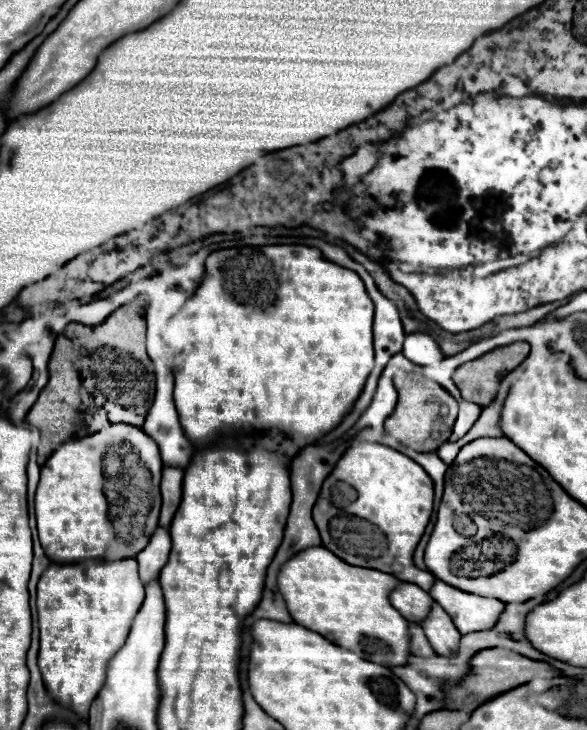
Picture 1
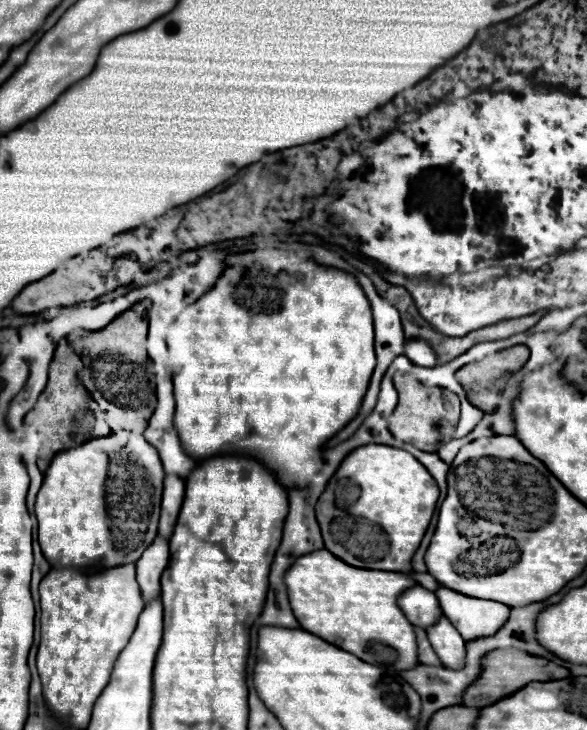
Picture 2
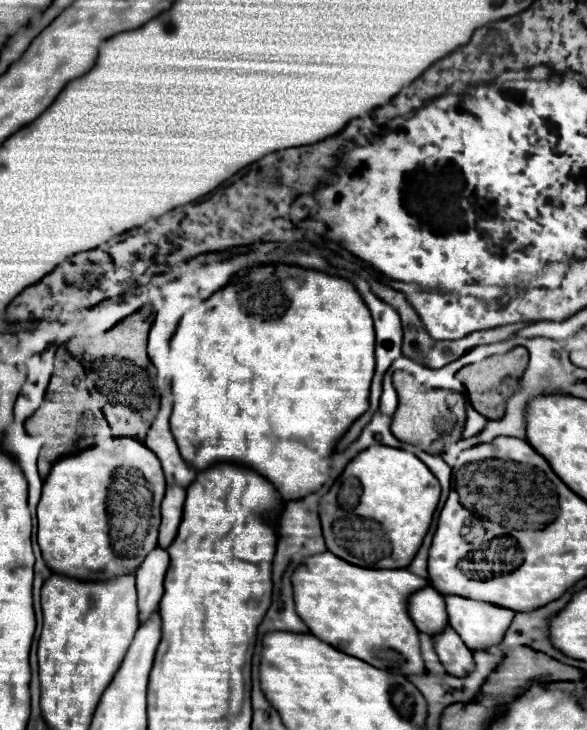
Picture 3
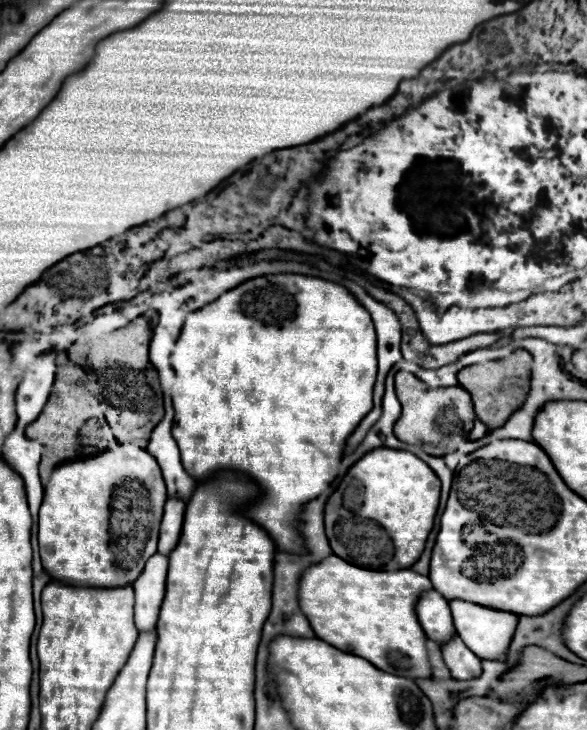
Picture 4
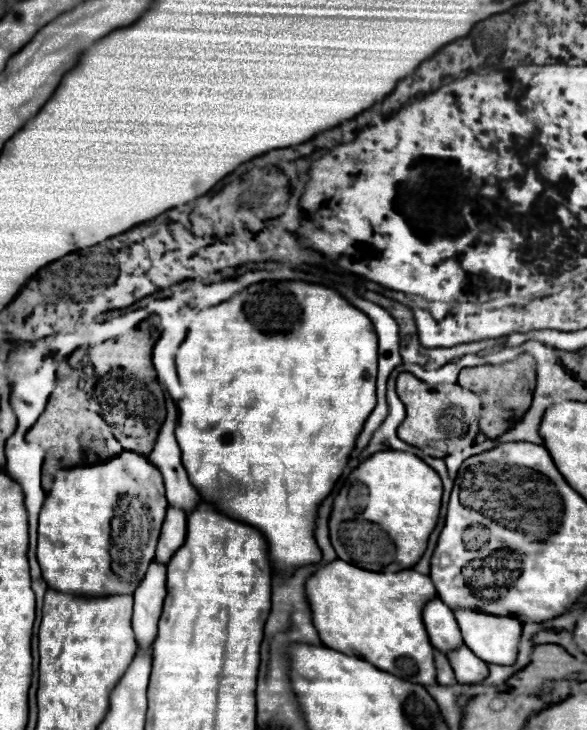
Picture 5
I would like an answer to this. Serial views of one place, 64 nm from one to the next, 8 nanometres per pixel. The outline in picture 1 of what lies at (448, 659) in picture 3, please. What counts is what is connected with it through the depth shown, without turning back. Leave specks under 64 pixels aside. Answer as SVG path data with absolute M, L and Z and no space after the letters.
M432 602L432 608L420 626L438 654L452 654L452 650L456 650L460 642L460 632L438 602Z

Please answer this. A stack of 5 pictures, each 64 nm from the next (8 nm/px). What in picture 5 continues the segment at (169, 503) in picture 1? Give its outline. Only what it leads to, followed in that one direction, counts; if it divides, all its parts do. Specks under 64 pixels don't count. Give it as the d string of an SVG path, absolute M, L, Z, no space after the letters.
M168 506L156 548L156 560L166 564L172 558L172 554L184 544L184 534L186 534L186 512L180 510L178 506Z

